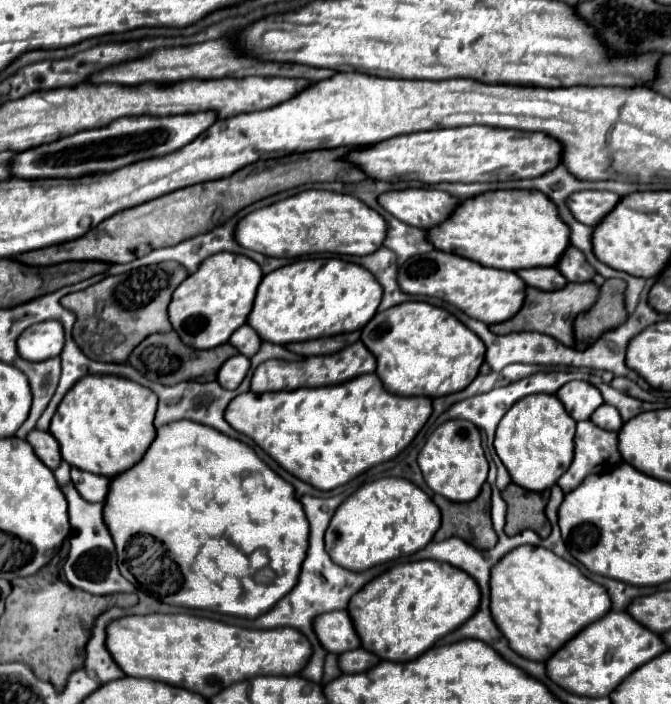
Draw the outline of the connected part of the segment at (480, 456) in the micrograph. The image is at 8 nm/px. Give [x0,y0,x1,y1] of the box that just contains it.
[418,419,488,501]

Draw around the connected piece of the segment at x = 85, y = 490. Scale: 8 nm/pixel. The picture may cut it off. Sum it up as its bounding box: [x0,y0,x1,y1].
[72,467,110,503]

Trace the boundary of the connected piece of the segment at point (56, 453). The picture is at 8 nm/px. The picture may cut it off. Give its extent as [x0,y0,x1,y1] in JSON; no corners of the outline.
[26,429,62,471]

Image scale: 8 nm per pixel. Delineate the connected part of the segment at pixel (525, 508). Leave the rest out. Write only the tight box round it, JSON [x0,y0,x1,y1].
[502,483,550,539]

